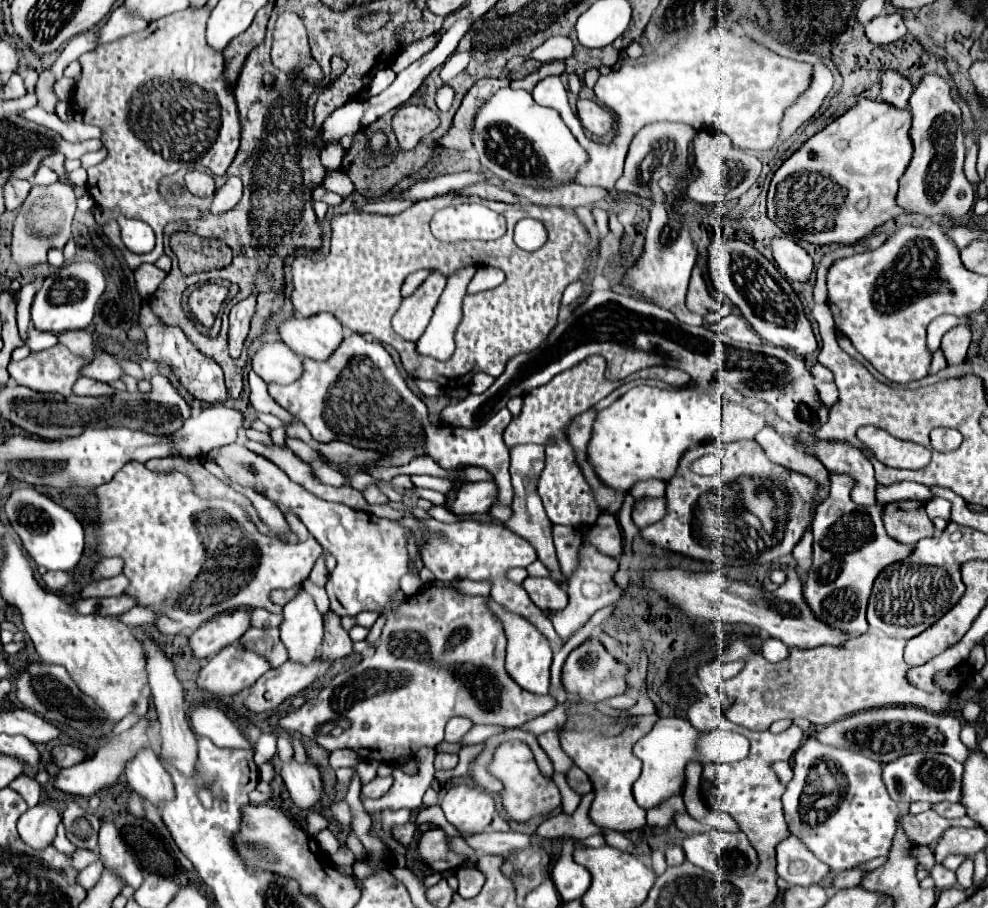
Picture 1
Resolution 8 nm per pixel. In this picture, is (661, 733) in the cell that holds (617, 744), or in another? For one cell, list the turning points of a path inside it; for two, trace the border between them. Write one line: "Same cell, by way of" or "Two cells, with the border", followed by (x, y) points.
Two cells, with the border (647, 810), (640, 807), (633, 796), (634, 783), (638, 780), (642, 770), (642, 762), (633, 754), (633, 746), (652, 730), (653, 724), (659, 718)

